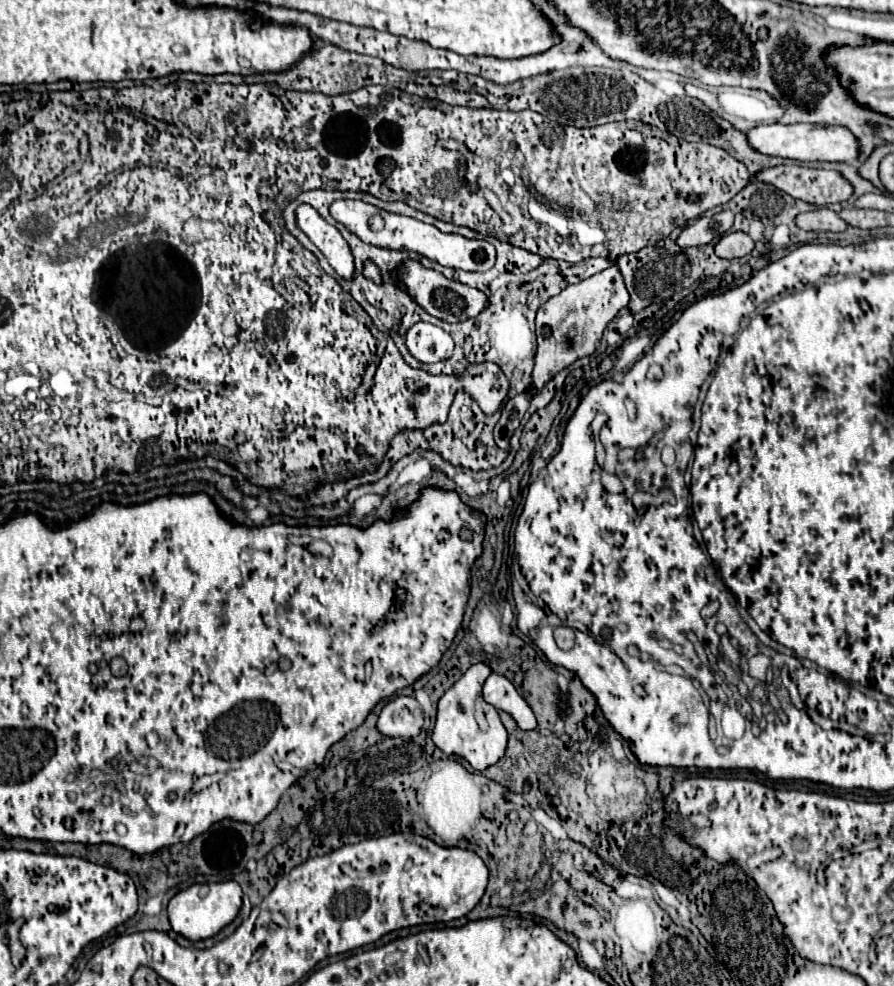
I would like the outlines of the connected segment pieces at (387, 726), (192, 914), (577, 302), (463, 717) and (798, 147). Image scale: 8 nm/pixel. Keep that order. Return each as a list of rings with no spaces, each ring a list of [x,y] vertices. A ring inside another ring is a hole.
[[[396,697],[388,701],[378,717],[378,731],[386,737],[412,739],[422,731],[424,709],[414,697]]]
[[[236,881],[212,883],[206,887],[206,891],[208,893],[200,893],[200,885],[190,885],[188,889],[178,891],[168,903],[168,917],[172,929],[190,941],[200,941],[216,935],[238,915],[242,907],[242,889]]]
[[[604,269],[580,283],[568,285],[562,293],[548,299],[538,309],[535,318],[537,351],[532,369],[534,387],[544,387],[556,373],[572,365],[576,359],[592,355],[606,325],[626,305],[628,290],[616,269]]]
[[[484,663],[472,665],[460,681],[456,681],[438,701],[438,717],[436,727],[432,731],[432,741],[446,755],[458,755],[470,763],[474,771],[484,771],[490,765],[496,765],[506,751],[506,729],[498,717],[498,711],[488,705],[480,693],[486,677],[490,675],[490,667]],[[480,711],[482,715],[478,715]]]
[[[796,123],[796,125],[758,125],[744,131],[748,137],[748,145],[764,155],[796,159],[796,161],[856,161],[858,157],[858,143],[856,137],[844,127],[832,125],[812,125],[812,123]]]

